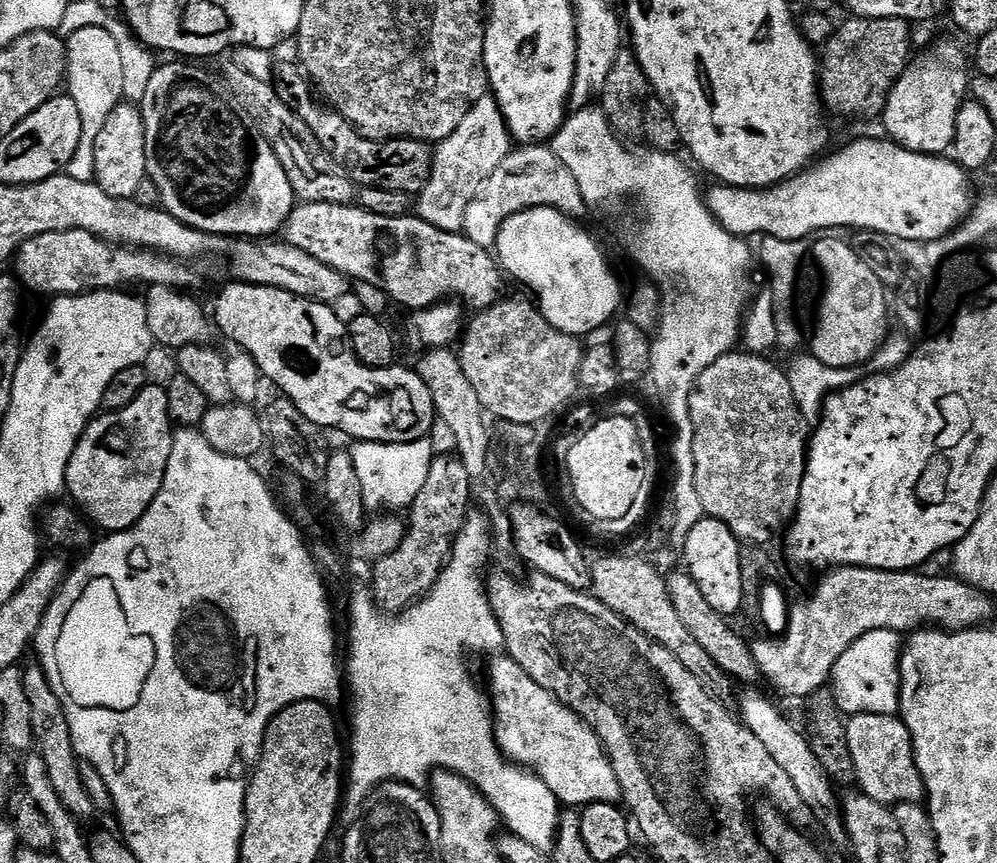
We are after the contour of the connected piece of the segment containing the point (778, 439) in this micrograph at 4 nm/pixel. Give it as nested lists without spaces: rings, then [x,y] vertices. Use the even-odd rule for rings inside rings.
[[[733,350],[718,358],[703,370],[696,380],[692,393],[689,396],[689,412],[693,418],[694,426],[694,462],[697,463],[697,488],[698,495],[702,500],[705,517],[722,522],[734,533],[737,541],[749,544],[767,545],[768,540],[776,536],[776,532],[783,533],[786,525],[796,514],[796,507],[801,498],[802,482],[805,476],[807,464],[807,447],[810,443],[810,428],[806,419],[801,414],[798,402],[794,398],[794,390],[788,381],[787,371],[783,367],[771,364],[768,358],[760,354],[753,354],[747,350]]]

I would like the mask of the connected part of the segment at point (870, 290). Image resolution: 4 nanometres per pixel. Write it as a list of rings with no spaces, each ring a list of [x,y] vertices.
[[[828,234],[817,239],[817,244],[813,243],[810,248],[811,259],[816,259],[816,264],[824,275],[824,293],[820,296],[820,309],[816,312],[816,329],[813,332],[811,329],[810,332],[810,352],[818,358],[818,362],[831,368],[860,368],[872,359],[889,335],[890,300],[888,304],[884,297],[885,281],[880,280],[878,274],[874,274],[874,270],[870,270],[870,266],[866,266],[866,262],[858,258],[858,254],[854,254],[851,243],[847,239],[835,240],[832,236],[835,235]]]

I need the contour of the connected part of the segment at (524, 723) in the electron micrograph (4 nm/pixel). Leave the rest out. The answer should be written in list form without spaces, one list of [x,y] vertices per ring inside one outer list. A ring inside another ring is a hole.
[[[507,654],[493,655],[491,660],[486,688],[492,701],[496,744],[505,757],[544,780],[561,805],[583,806],[594,802],[616,804],[622,796],[620,784],[595,730],[573,708],[567,708],[554,693],[538,686],[538,682],[534,682],[534,678],[530,678],[530,674],[526,674],[526,670],[522,670],[522,666],[518,666],[518,662],[511,660]]]

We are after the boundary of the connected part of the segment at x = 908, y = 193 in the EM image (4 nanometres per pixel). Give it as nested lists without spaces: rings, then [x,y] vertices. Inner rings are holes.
[[[888,138],[881,139],[882,140],[856,140],[853,144],[848,144],[845,148],[838,149],[837,152],[829,151],[827,155],[817,159],[815,163],[805,168],[803,172],[800,172],[796,176],[792,176],[788,180],[784,180],[780,184],[774,185],[774,187],[738,188],[732,185],[714,184],[714,187],[710,190],[707,189],[705,193],[705,204],[710,212],[714,214],[715,220],[719,222],[724,229],[741,238],[752,238],[752,235],[758,234],[757,236],[770,236],[786,241],[807,241],[809,239],[808,236],[813,235],[812,237],[815,237],[817,234],[824,234],[829,230],[836,230],[832,228],[852,228],[851,230],[873,233],[880,238],[894,235],[895,237],[925,242],[927,240],[942,239],[953,229],[959,227],[961,221],[968,215],[969,209],[972,208],[974,203],[972,188],[968,185],[968,178],[970,178],[969,173],[961,168],[955,159],[945,158],[943,155],[914,153],[900,144],[893,143],[892,140]]]

